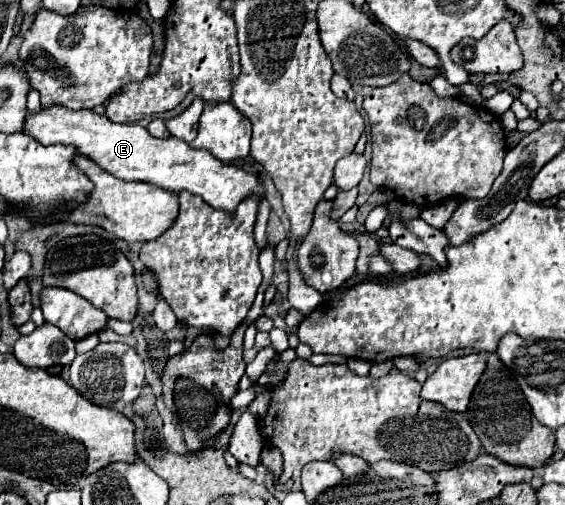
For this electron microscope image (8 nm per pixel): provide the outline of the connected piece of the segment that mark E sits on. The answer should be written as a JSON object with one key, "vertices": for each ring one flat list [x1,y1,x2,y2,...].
{"vertices":[[51,106,47,110,29,114,23,132,27,132,29,136,35,136,35,140,39,140,41,144,47,144,47,146,51,146,51,144,75,144,81,154,87,154,91,160,99,162,101,168,105,168,107,172,111,172,117,178,149,182,153,186,165,188,167,192,183,192,185,190,185,192,201,196,209,206,213,206,217,210,223,210,223,212,227,212,231,216,235,214,239,202,249,198,251,194,255,194,257,200,265,198,265,188,261,186,261,182,259,182,259,178,255,174,251,174,251,172,247,172,243,168,237,168,233,164,221,162,207,150,195,150,187,142,183,142,183,140,179,140,175,136,169,136,169,138,161,140,161,138,151,136,139,124,115,124,107,116,95,114,93,110,77,110,75,112,75,110,67,110,63,106]]}

